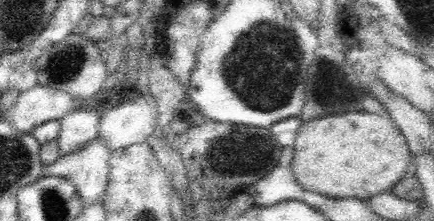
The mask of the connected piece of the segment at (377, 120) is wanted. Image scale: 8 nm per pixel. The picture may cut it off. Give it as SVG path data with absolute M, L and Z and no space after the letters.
M345 112L345 114L327 114L327 116L319 116L319 118L311 118L311 120L305 120L301 124L301 128L297 131L296 139L293 144L294 154L292 160L292 171L294 172L296 181L304 187L305 190L311 190L319 194L329 196L331 198L359 198L361 200L367 200L367 198L373 198L379 194L390 192L393 185L401 182L401 180L408 179L409 168L411 164L414 164L409 151L408 144L406 143L404 134L398 129L398 126L393 122L393 119L389 114L369 114L368 112Z

